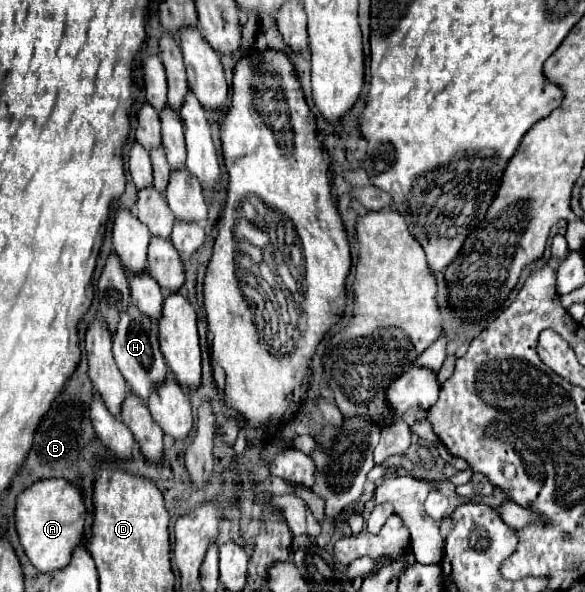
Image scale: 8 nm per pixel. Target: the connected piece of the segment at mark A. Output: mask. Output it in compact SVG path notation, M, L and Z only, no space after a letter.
M48 478L26 488L16 502L16 528L20 542L38 572L62 570L84 538L86 506L82 492L66 478Z

